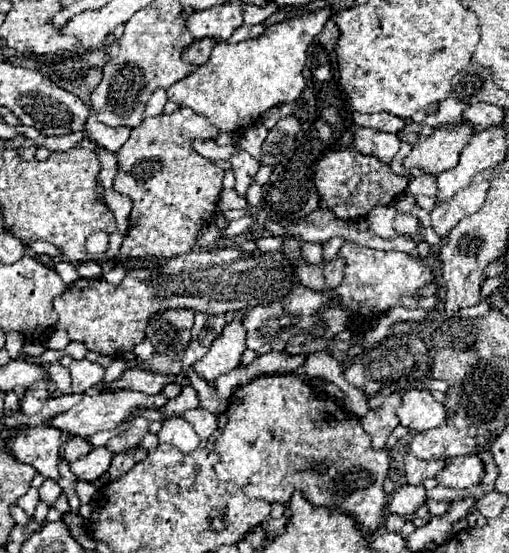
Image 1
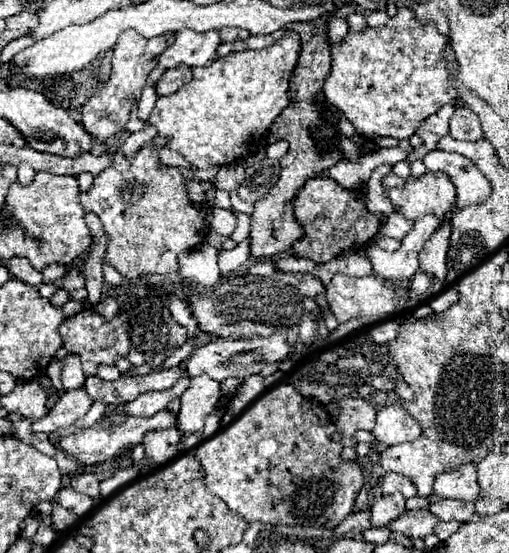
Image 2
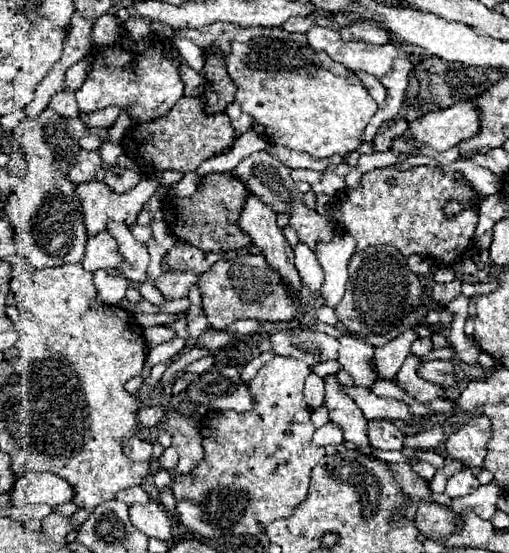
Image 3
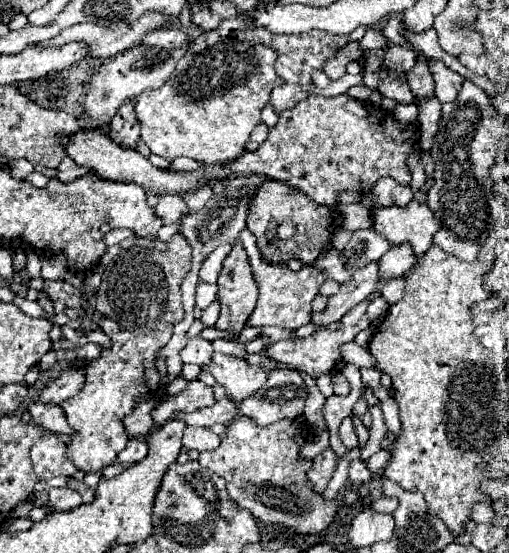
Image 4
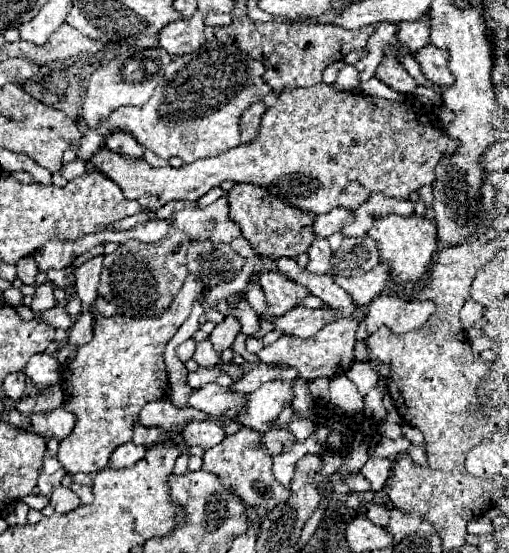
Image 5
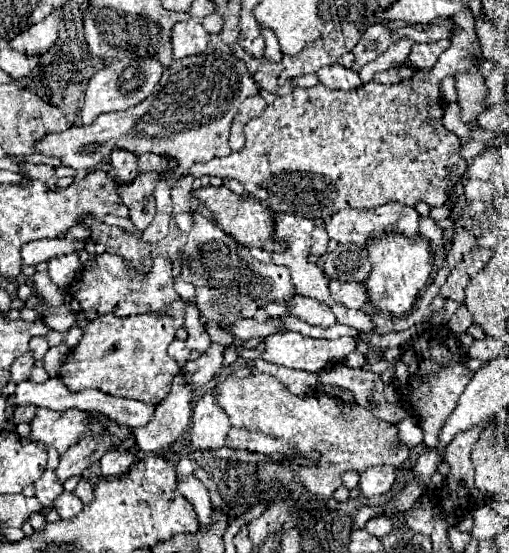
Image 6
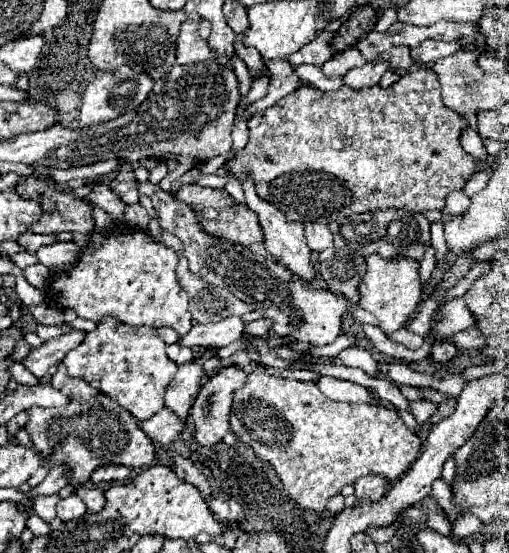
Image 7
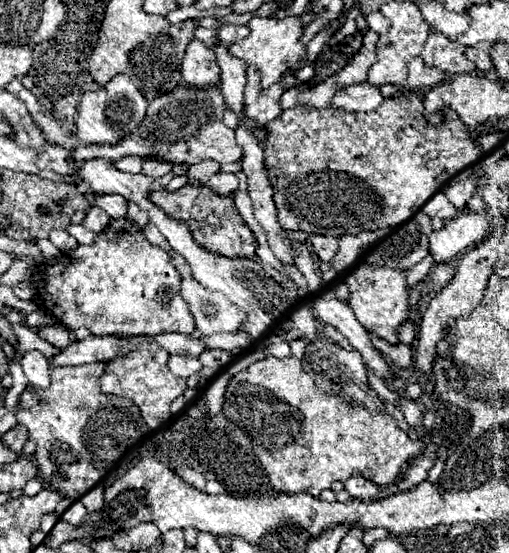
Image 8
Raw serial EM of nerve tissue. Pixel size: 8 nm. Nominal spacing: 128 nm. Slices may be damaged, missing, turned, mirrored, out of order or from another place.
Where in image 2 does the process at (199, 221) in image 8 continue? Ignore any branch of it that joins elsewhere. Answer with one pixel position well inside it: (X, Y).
(334, 219)

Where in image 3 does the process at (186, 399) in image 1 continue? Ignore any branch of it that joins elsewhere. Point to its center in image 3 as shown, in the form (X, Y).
(382, 434)

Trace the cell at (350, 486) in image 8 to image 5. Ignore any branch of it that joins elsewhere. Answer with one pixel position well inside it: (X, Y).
(377, 469)

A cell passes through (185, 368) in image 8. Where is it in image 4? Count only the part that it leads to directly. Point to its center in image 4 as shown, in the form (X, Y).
(199, 352)

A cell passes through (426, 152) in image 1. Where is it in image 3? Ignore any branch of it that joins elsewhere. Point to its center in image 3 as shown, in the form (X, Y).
(100, 205)

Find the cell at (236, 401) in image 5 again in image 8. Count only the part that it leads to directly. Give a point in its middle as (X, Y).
(304, 438)

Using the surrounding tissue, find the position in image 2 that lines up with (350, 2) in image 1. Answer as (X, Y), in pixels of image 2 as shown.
(341, 21)

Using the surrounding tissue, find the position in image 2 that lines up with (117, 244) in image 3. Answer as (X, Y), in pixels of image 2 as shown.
(410, 254)

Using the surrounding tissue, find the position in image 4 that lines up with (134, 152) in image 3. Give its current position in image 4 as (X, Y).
(383, 152)

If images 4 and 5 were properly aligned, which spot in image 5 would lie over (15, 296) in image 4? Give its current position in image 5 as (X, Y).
(15, 296)

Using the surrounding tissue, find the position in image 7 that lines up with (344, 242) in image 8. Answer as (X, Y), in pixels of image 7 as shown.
(334, 231)

